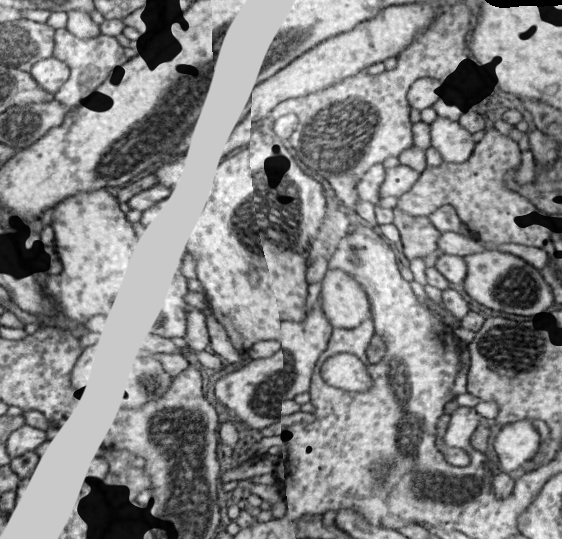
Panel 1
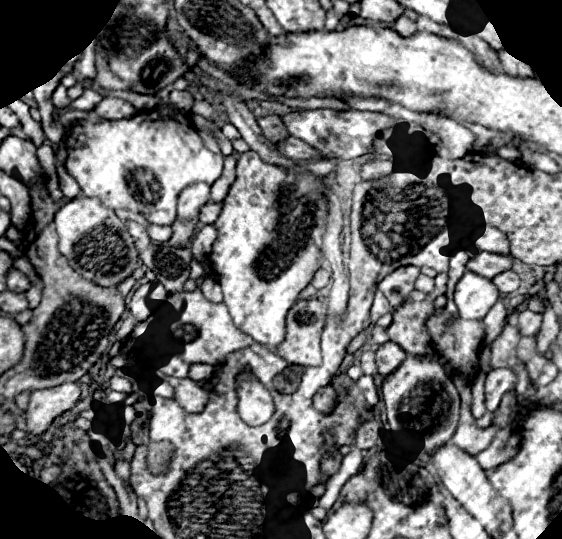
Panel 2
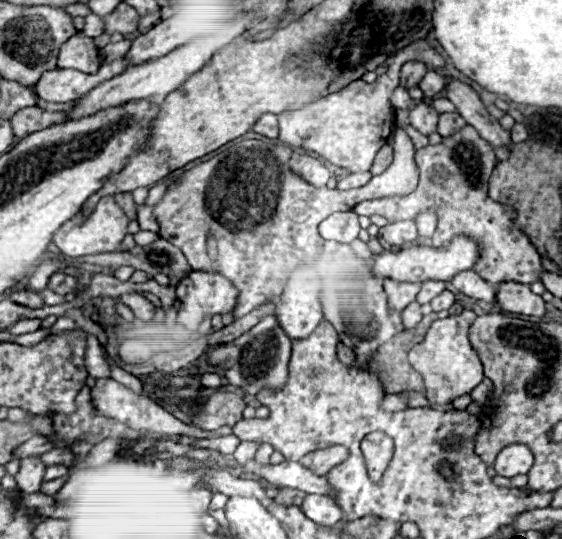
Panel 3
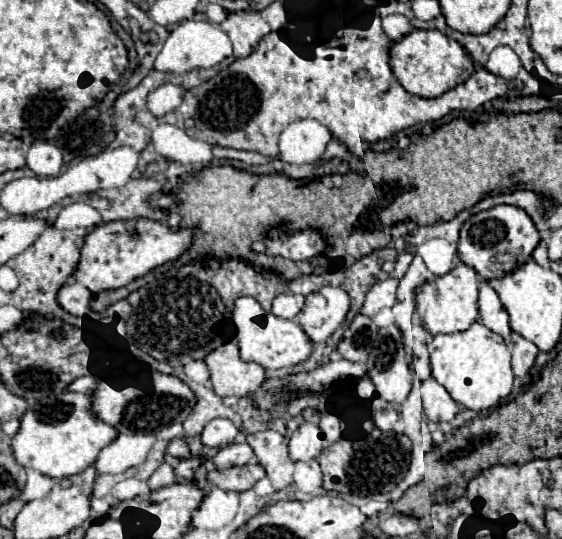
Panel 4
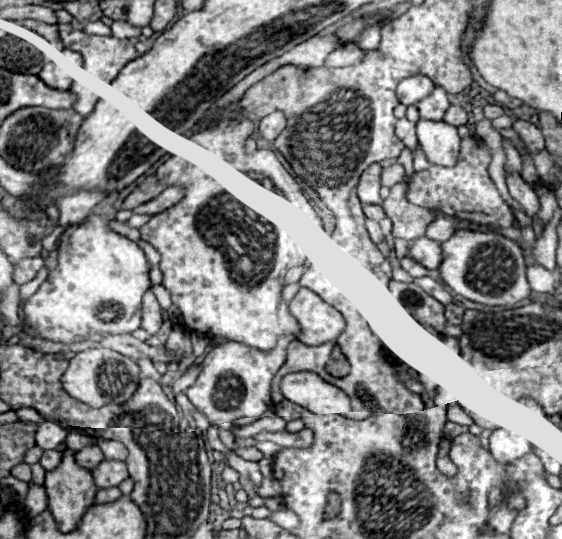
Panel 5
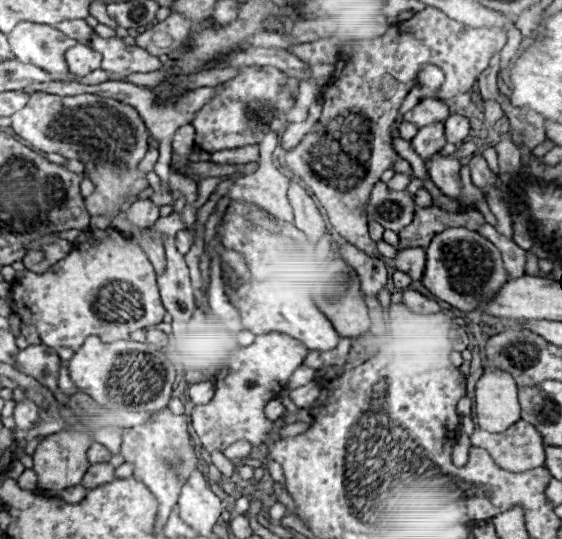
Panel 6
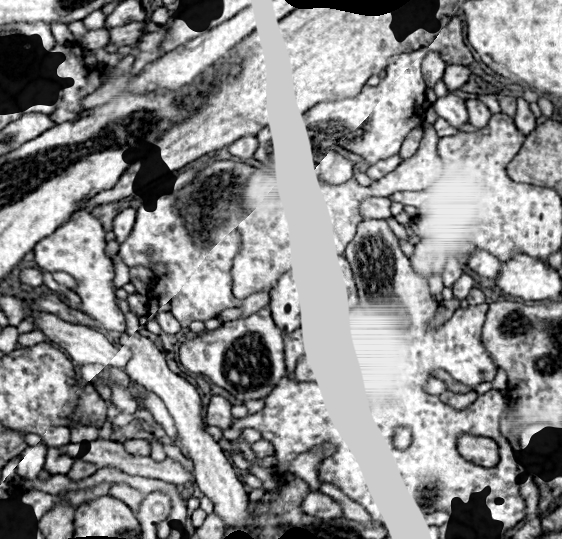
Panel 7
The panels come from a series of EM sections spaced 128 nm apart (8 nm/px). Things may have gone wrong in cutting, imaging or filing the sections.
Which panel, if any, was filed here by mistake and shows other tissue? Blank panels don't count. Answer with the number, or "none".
4

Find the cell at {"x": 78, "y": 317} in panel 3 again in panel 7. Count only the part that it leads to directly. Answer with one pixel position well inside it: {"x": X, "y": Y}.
{"x": 34, "y": 338}

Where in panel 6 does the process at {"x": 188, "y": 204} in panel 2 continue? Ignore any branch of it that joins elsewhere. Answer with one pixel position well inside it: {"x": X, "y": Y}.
{"x": 156, "y": 253}

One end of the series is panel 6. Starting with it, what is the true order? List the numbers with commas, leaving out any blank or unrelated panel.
6, 2, 5, 1, 7, 3

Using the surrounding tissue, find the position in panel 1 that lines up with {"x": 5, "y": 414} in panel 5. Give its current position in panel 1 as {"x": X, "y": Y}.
{"x": 4, "y": 413}

